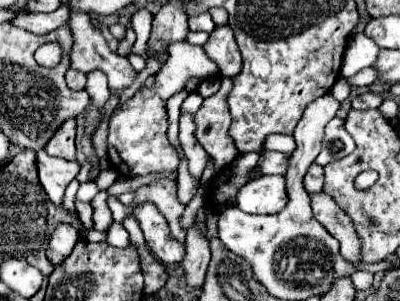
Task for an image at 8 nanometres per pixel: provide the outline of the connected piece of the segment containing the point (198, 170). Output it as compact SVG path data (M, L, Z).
M182 115L180 117L180 143L188 155L188 171L194 179L202 179L202 171L208 163L208 153L204 147L198 143L194 137L194 121L192 115Z

